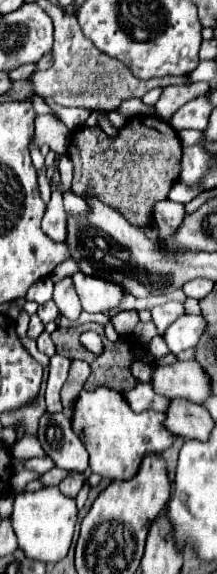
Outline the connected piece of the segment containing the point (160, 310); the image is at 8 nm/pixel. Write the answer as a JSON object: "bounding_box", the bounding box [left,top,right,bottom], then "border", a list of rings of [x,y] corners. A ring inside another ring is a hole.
{"bounding_box":[151,301,185,335],"border":[[[169,301],[169,303],[161,305],[161,307],[153,307],[153,309],[151,309],[151,315],[153,315],[153,323],[155,323],[155,327],[157,327],[157,333],[163,335],[165,329],[167,329],[177,317],[181,317],[183,313],[185,313],[185,311],[183,311],[183,305],[181,305],[181,303],[175,303],[175,301]]]}

